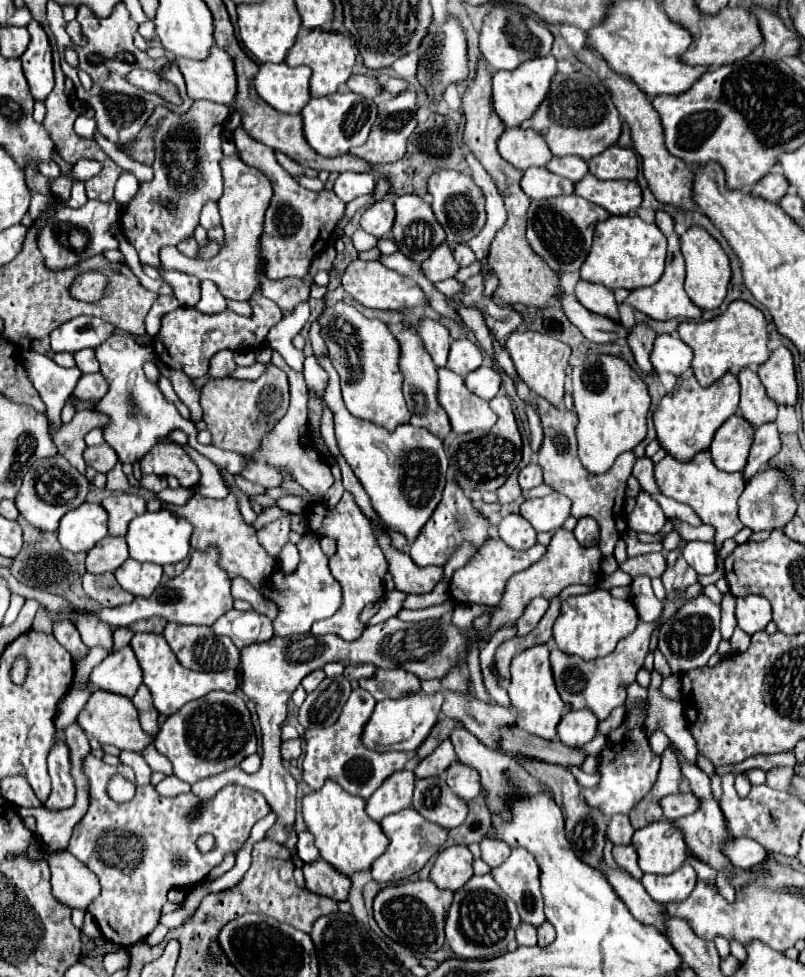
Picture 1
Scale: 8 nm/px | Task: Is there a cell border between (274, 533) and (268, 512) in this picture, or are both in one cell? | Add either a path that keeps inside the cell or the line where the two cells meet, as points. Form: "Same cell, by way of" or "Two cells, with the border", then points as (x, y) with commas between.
Two cells, with the border (257, 530), (264, 528), (265, 525), (268, 525), (273, 521), (276, 521), (277, 519), (279, 519), (279, 517), (288, 515)

